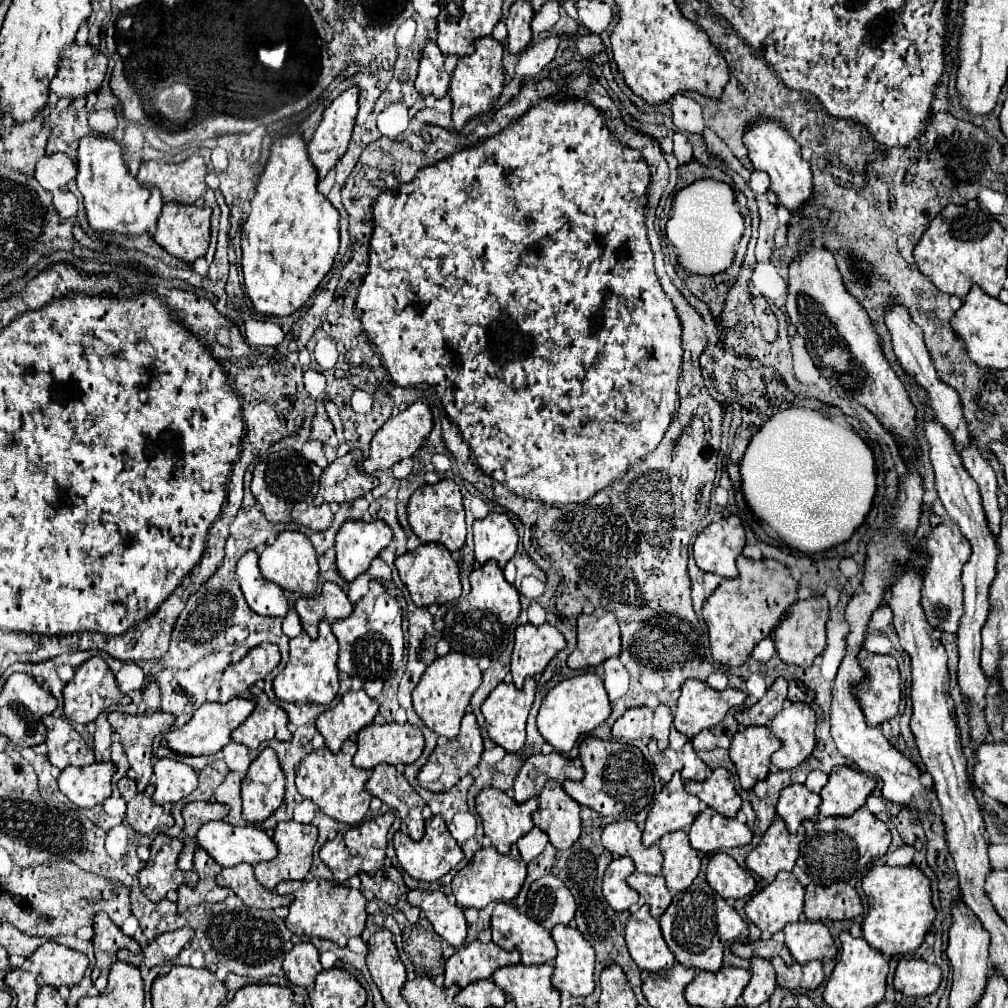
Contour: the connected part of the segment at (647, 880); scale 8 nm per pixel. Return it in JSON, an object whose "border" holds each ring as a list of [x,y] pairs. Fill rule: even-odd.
{"border":[[[633,873],[633,875],[629,875],[627,883],[647,901],[655,919],[659,919],[665,913],[665,909],[671,905],[671,893],[665,885],[663,875]]]}

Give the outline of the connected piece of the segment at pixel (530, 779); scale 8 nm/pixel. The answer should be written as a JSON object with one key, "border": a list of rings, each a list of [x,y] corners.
{"border":[[[561,753],[533,755],[525,761],[525,765],[521,767],[515,779],[513,799],[517,803],[525,803],[531,797],[539,797],[539,793],[543,791],[549,779],[563,783],[565,779],[573,779],[573,777],[583,777],[583,775],[579,767],[575,767],[575,763],[565,755]]]}

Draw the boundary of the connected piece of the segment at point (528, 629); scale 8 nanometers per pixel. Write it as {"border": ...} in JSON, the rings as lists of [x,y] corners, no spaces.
{"border":[[[527,623],[515,631],[515,647],[511,655],[511,675],[517,689],[523,687],[525,677],[533,677],[545,671],[547,663],[565,647],[563,633],[543,623],[539,627]]]}

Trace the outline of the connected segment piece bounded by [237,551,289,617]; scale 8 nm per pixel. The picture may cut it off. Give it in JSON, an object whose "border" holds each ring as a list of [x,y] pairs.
{"border":[[[247,551],[237,561],[237,581],[247,599],[247,605],[259,615],[285,617],[289,607],[283,589],[261,575],[257,559],[259,557],[255,551]]]}

